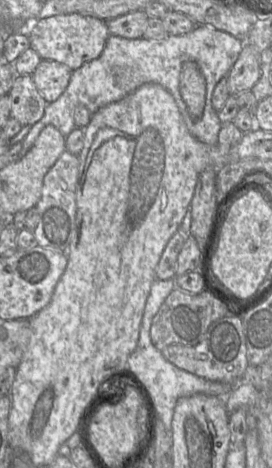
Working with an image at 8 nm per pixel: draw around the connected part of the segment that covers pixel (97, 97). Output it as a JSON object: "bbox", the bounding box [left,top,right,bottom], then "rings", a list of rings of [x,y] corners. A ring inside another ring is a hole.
{"bbox":[18,24,244,159],"rings":[[[197,24],[186,34],[169,35],[164,39],[127,39],[110,35],[100,56],[74,70],[62,95],[56,101],[47,103],[43,117],[31,126],[22,141],[23,147],[18,154],[18,159],[27,154],[42,129],[47,125],[53,125],[67,137],[76,128],[74,111],[79,105],[86,106],[94,114],[101,107],[123,99],[145,83],[157,83],[168,90],[190,133],[205,144],[217,145],[223,124],[218,117],[218,112],[212,106],[213,91],[219,81],[228,75],[244,43],[229,33],[216,29],[211,24]],[[187,61],[197,63],[206,80],[205,108],[199,120],[194,120],[190,116],[179,90],[182,66]]]}

